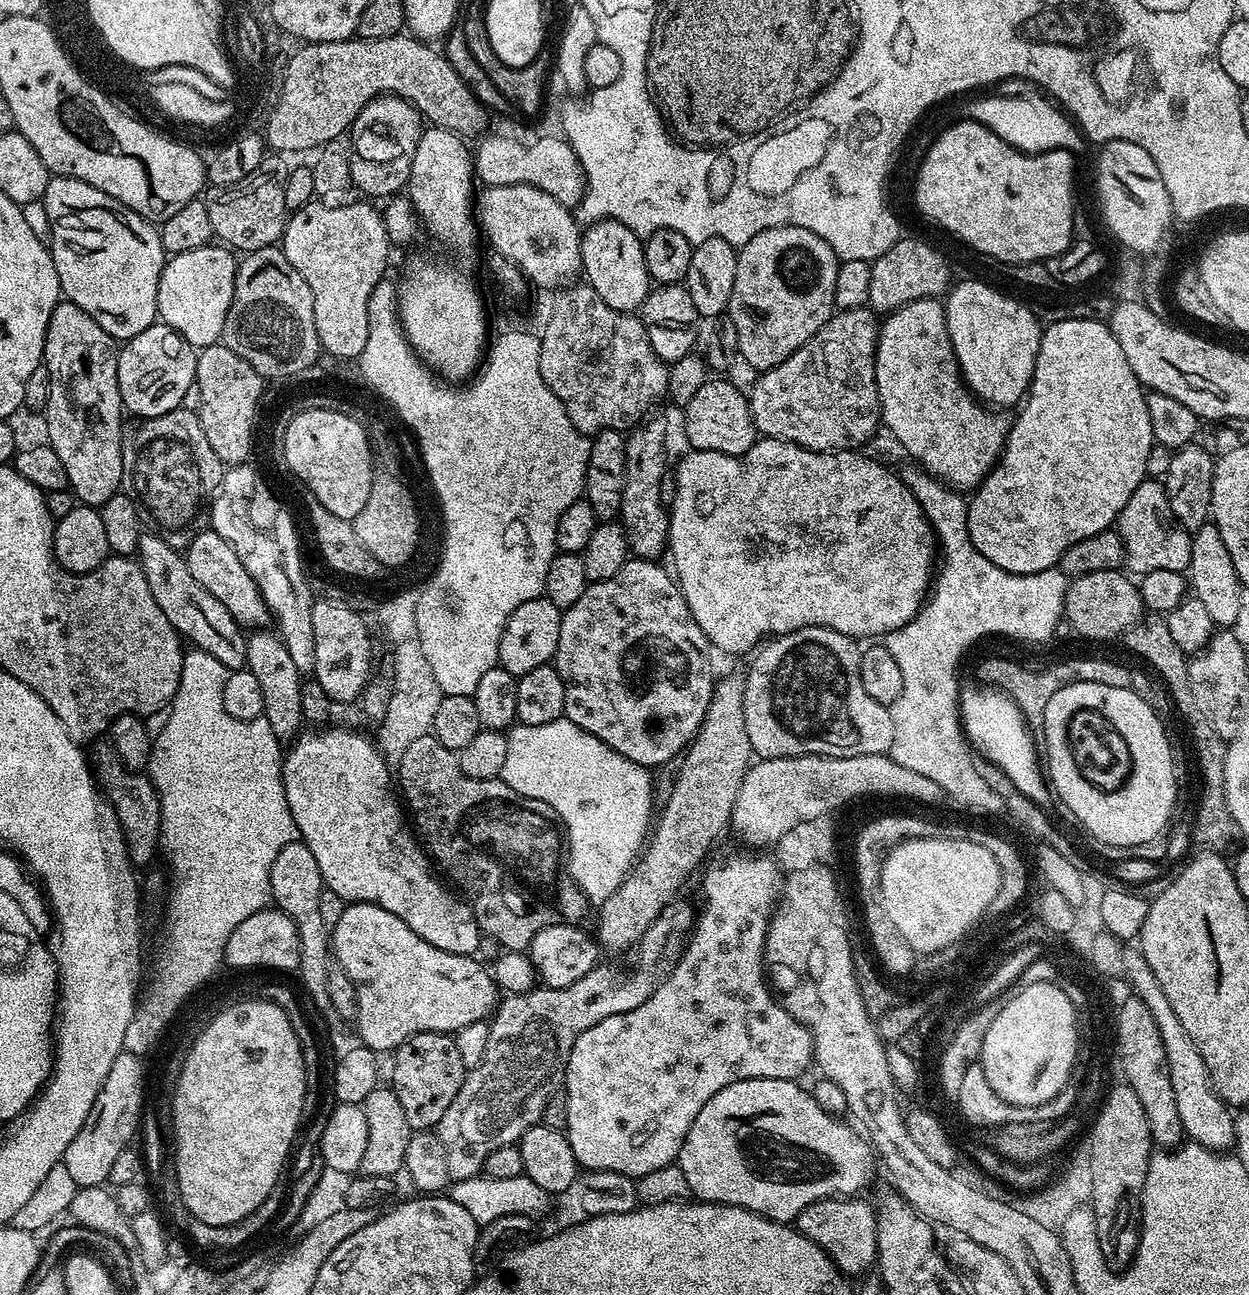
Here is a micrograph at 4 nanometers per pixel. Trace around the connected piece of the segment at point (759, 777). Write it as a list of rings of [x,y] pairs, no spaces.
[[[888,754],[760,758],[742,778],[730,828],[738,835],[745,836],[756,847],[753,849],[764,850],[767,844],[778,845],[800,823],[835,813],[835,808],[859,796],[894,796],[932,804],[940,795],[936,782],[899,765]]]

